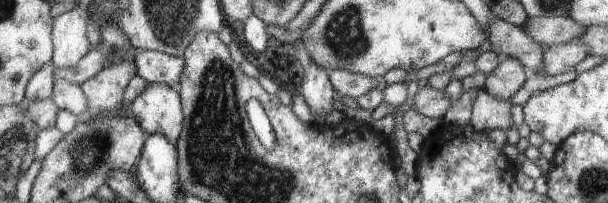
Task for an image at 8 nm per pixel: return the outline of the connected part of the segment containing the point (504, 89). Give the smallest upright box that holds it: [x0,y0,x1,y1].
[484,56,528,100]

